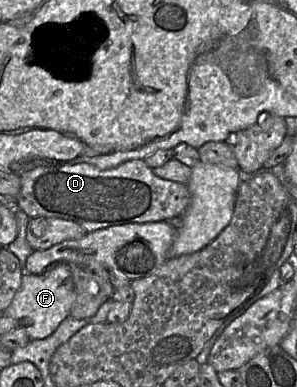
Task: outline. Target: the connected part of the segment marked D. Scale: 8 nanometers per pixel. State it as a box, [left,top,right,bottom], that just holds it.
[16,159,191,233]

